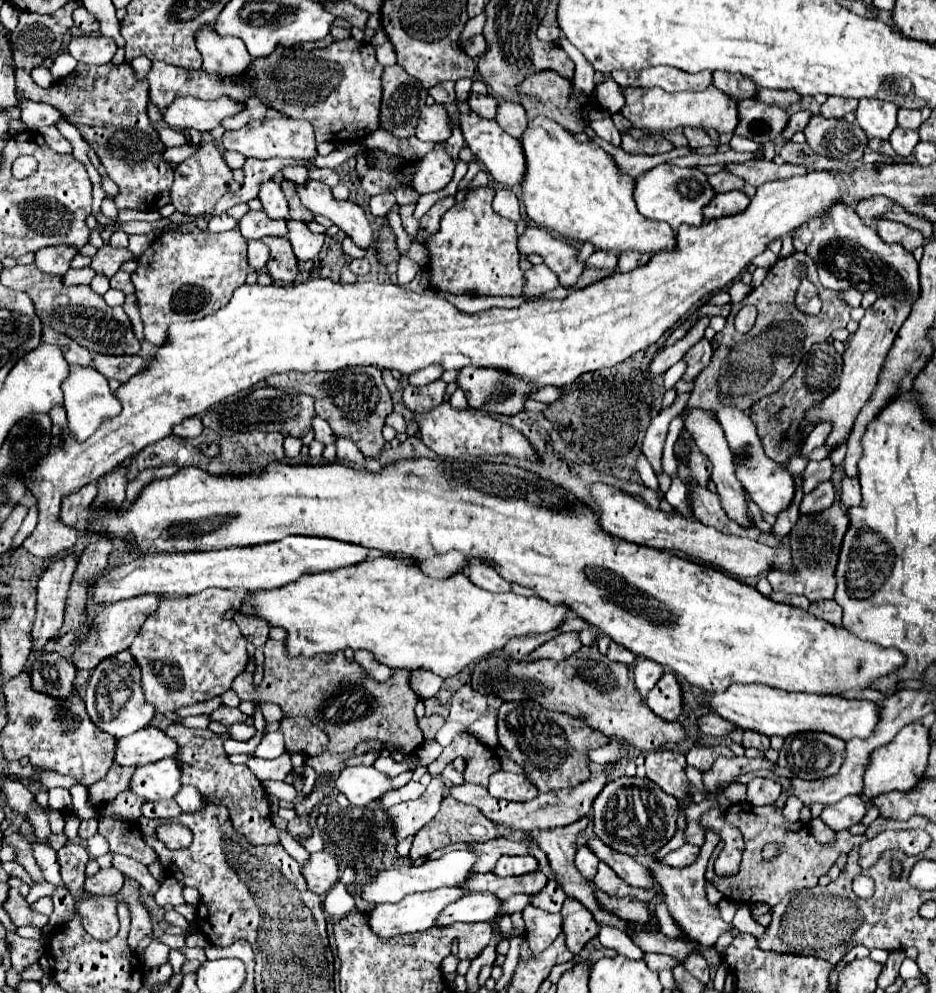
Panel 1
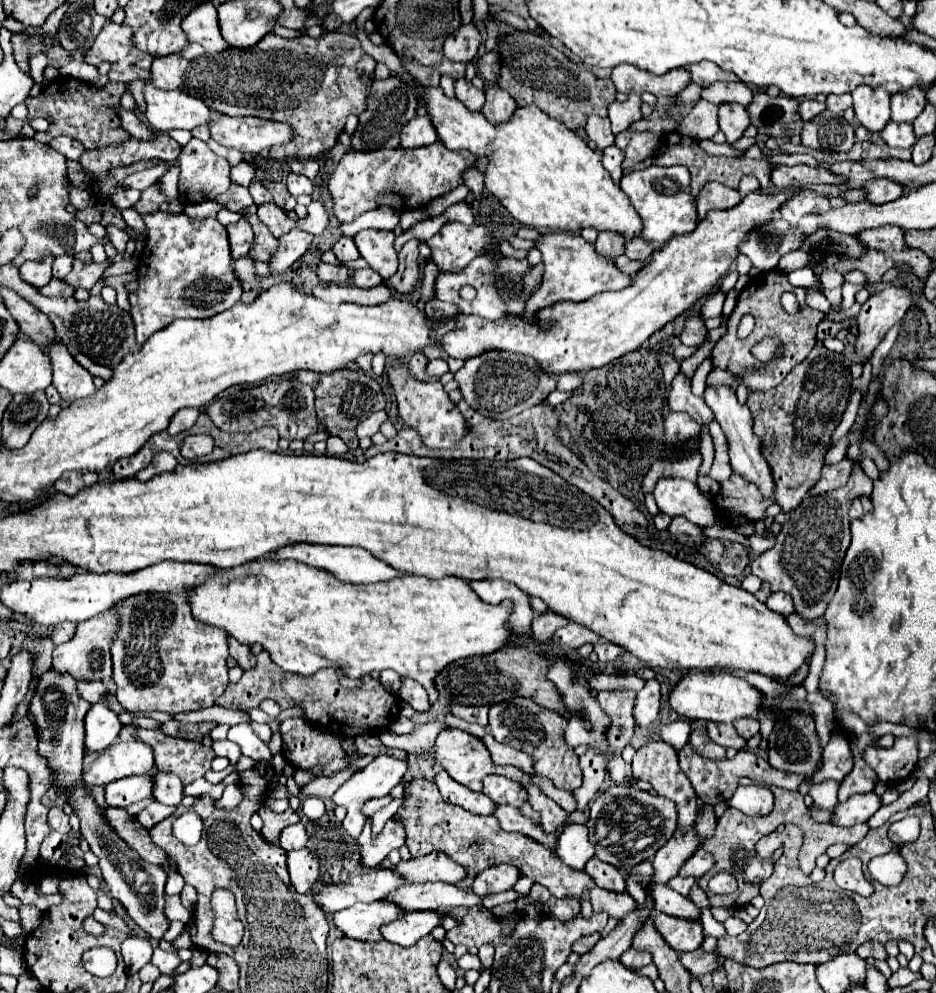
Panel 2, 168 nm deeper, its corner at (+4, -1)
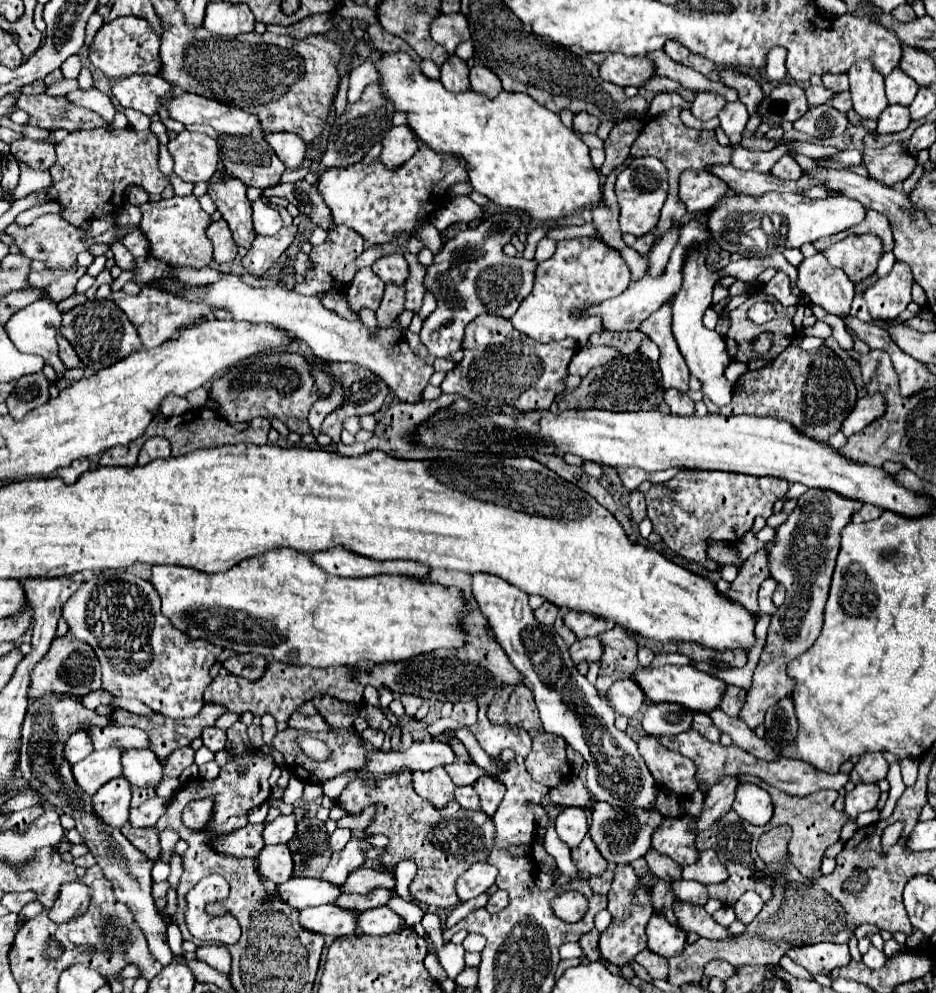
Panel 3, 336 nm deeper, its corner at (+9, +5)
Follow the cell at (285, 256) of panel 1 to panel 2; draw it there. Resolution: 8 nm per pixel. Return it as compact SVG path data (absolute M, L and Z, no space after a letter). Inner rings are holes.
M245 215L245 219L249 219L253 233L255 233L255 241L253 241L253 249L251 249L253 259L255 261L269 261L273 257L273 251L277 251L277 239L261 223L261 219L257 215Z

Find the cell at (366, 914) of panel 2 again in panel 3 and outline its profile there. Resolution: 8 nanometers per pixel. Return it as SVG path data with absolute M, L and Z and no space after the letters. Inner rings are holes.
M318 905L302 909L298 915L298 923L320 935L330 935L334 939L354 935L356 931L356 911L346 911L336 905Z

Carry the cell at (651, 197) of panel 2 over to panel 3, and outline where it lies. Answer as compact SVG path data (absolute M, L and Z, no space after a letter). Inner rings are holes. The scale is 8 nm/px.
M640 157L632 159L628 167L624 167L616 179L616 197L620 205L620 231L630 235L646 235L650 229L656 227L660 219L660 209L666 201L668 193L668 171L662 165L662 161L656 161L656 157Z

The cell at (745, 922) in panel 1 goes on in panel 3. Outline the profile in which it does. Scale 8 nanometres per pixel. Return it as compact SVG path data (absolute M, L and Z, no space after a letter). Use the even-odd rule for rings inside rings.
M720 907L720 909L712 915L712 919L716 919L718 925L722 925L722 927L730 927L732 921L734 921L734 911L732 911L732 907Z

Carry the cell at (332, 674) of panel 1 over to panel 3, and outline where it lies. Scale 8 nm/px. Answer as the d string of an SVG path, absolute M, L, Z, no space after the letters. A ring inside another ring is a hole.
M272 661L268 665L266 673L262 675L262 679L258 679L256 683L250 683L244 677L236 677L236 675L216 677L212 681L212 685L208 685L208 689L204 691L204 701L206 703L220 703L236 715L242 715L242 713L250 711L252 715L262 717L262 715L270 713L276 721L288 721L292 711L298 709L302 703L306 703L312 695L332 695L340 701L360 703L364 687L360 683L358 683L358 689L342 685L342 683L348 683L348 681L354 681L350 667L314 669L314 667L296 667L296 665Z

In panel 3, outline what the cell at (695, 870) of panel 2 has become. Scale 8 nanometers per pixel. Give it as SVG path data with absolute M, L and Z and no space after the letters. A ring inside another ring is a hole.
M712 849L702 851L698 863L688 865L682 869L682 877L684 879L696 879L700 883L722 883L728 879L728 871L724 869L724 865L718 861L716 853Z

